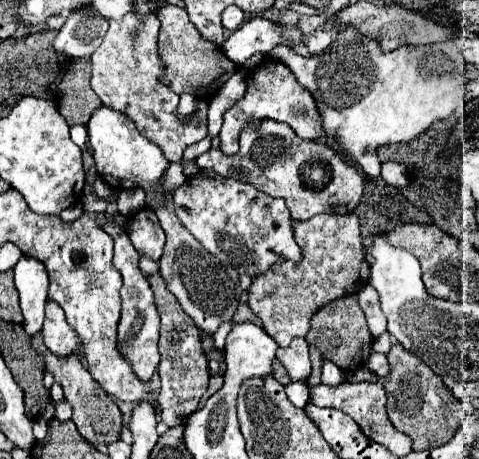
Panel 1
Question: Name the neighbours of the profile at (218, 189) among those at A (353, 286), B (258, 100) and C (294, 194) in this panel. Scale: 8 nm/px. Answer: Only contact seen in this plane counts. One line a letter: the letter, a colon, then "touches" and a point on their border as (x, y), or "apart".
A: touches (287, 258)
B: apart
C: touches (252, 185)

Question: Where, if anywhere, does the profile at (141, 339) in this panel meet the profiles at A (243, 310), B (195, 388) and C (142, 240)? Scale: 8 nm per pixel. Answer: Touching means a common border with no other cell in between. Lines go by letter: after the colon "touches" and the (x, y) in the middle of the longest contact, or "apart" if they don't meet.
A: apart
B: touches (159, 322)
C: touches (131, 242)

